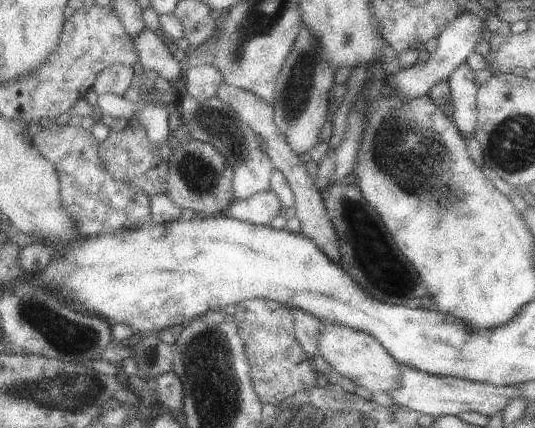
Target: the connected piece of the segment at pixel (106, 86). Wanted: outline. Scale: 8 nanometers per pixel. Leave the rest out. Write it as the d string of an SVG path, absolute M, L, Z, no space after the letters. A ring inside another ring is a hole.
M112 64L96 80L94 87L96 97L108 93L119 96L124 96L126 93L133 93L132 81L134 81L136 74L136 66Z

